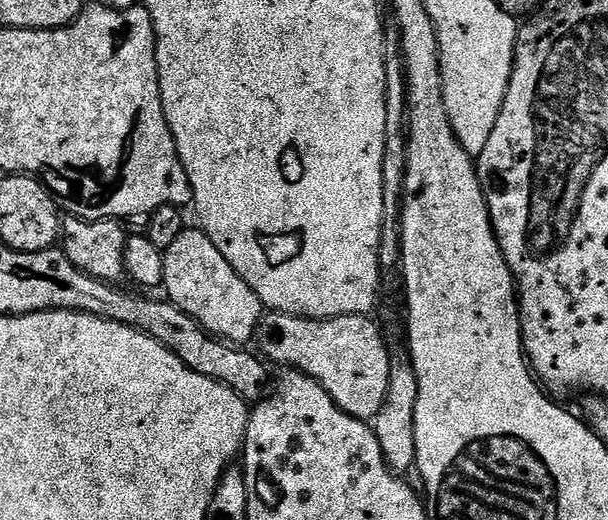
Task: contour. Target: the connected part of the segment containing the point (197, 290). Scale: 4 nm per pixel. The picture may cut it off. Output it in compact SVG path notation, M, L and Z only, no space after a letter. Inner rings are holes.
M188 227L164 254L164 284L167 300L176 305L190 319L197 321L207 333L230 341L233 345L247 346L256 336L262 320L262 306L258 295L230 267L226 255L210 243L204 230Z

